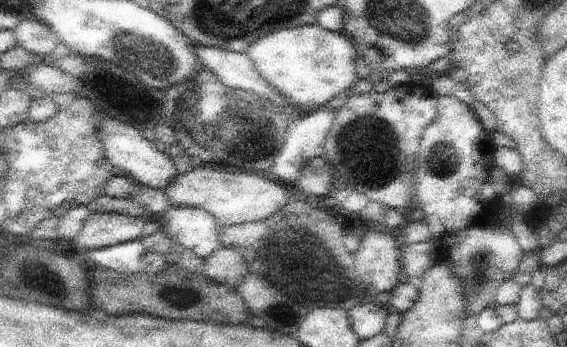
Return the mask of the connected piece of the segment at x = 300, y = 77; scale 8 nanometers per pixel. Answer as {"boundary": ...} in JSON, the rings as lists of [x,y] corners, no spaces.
{"boundary":[[[318,24],[272,32],[254,42],[246,54],[254,62],[256,72],[290,98],[294,106],[304,110],[306,116],[314,114],[318,106],[330,102],[338,94],[350,92],[350,88],[360,82],[356,72],[358,52],[354,44],[342,32],[328,32]]]}

